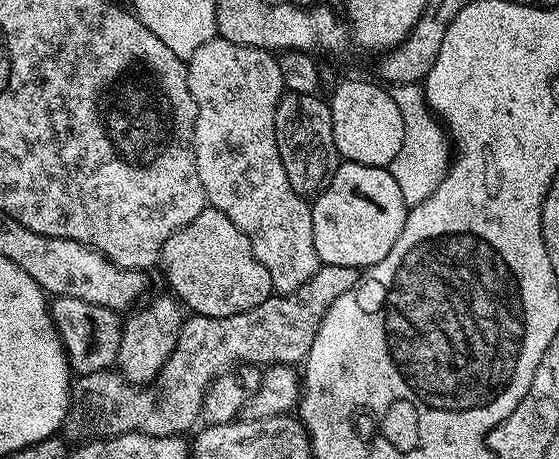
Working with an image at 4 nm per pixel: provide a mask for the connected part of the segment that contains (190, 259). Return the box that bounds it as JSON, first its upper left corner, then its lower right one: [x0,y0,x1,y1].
[158,207,273,317]

